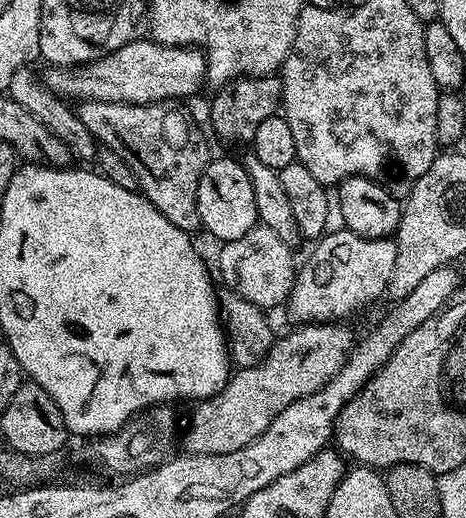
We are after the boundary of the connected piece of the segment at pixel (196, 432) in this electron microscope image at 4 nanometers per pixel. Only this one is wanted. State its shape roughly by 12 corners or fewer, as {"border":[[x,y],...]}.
{"border":[[342,321],[295,326],[235,370],[181,432],[192,455],[236,453],[340,373]]}

